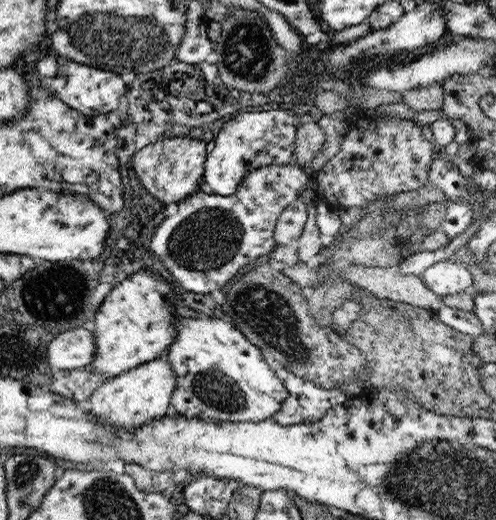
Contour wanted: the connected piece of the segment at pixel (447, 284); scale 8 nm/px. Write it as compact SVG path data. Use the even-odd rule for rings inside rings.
M452 259L430 266L423 273L423 284L437 296L468 292L473 284L472 274L467 267Z

